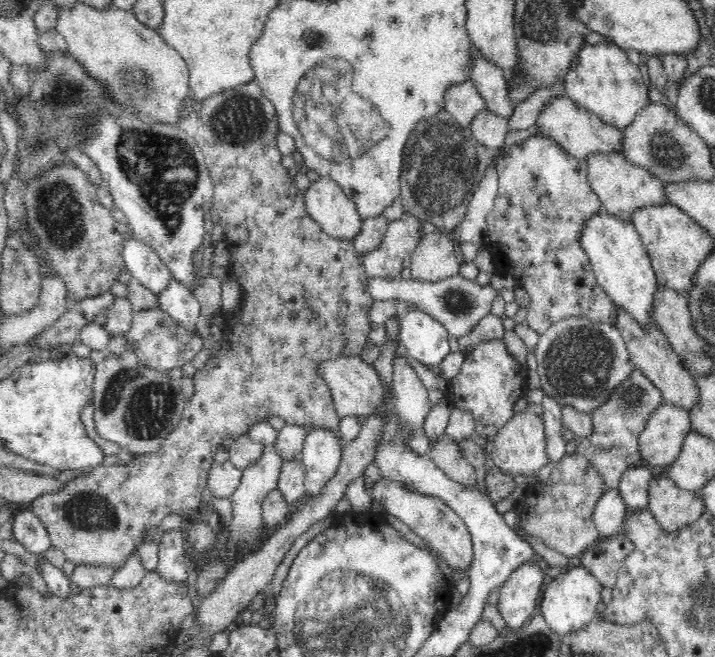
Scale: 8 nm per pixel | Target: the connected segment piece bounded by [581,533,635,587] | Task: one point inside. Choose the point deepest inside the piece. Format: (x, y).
(603, 560)

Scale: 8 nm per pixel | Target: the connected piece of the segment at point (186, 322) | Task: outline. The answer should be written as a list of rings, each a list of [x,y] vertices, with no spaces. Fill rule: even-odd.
[[[172,278],[170,287],[158,300],[159,308],[171,315],[183,328],[184,333],[196,333],[200,304],[184,284]]]

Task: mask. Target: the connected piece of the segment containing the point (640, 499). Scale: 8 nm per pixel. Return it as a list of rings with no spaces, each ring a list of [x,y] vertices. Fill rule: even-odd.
[[[646,466],[632,467],[624,471],[616,489],[620,498],[630,510],[645,510],[648,502],[647,486],[650,484],[652,473]]]

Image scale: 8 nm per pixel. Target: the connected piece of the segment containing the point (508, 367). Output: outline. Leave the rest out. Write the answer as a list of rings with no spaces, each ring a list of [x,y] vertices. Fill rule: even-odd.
[[[490,341],[489,343],[480,345],[477,349],[465,356],[464,364],[462,364],[462,370],[460,374],[452,380],[451,388],[447,391],[449,402],[454,408],[464,409],[470,411],[474,415],[476,421],[476,432],[481,437],[492,437],[499,434],[499,430],[512,418],[513,406],[517,401],[524,388],[527,385],[527,369],[522,364],[514,360],[514,358],[506,349],[504,341]]]

